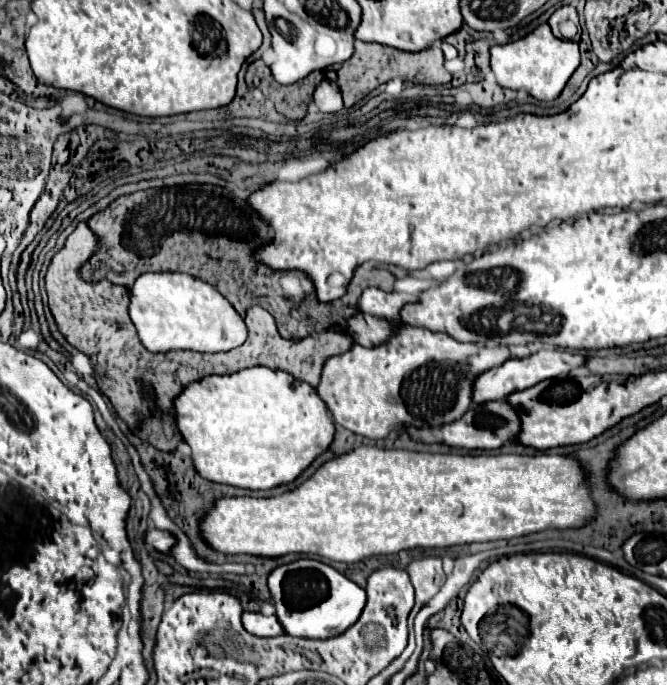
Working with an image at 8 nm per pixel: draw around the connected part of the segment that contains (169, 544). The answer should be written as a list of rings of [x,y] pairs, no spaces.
[[[152,528],[146,532],[146,544],[154,546],[158,552],[170,552],[176,546],[176,538],[166,530]]]

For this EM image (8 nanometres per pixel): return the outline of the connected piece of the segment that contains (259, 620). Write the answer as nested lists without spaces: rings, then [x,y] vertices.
[[[244,612],[244,628],[254,636],[280,636],[284,634],[276,616],[264,616],[258,612]]]

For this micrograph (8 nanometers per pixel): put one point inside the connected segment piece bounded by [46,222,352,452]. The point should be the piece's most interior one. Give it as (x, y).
(142, 386)

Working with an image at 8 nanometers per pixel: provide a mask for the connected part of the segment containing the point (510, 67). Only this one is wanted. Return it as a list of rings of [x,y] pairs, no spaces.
[[[548,24],[538,26],[534,32],[530,32],[528,36],[516,42],[494,46],[490,54],[492,54],[492,72],[502,88],[510,88],[510,90],[524,88],[532,98],[544,102],[558,98],[572,72],[580,66],[578,44],[572,40],[556,38]]]

